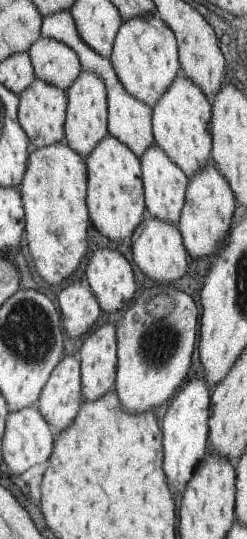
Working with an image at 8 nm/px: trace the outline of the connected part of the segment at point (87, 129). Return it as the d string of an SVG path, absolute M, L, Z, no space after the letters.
M82 70L80 77L68 88L68 120L64 124L64 142L78 155L88 158L96 146L109 136L108 101L105 82L99 75Z

